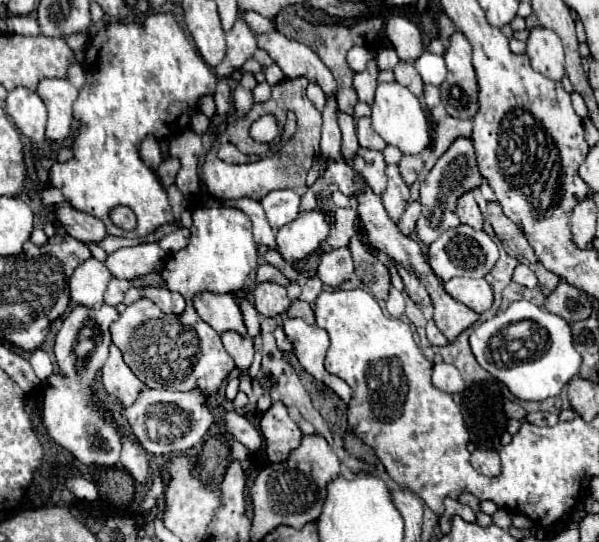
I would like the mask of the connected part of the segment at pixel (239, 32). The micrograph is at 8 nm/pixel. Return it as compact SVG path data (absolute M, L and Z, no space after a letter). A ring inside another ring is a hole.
M237 20L235 26L225 34L225 42L227 42L227 52L225 52L223 62L215 66L215 72L217 76L231 78L253 56L257 48L255 34L243 20Z

